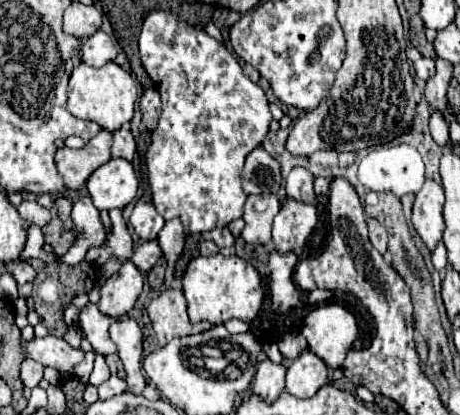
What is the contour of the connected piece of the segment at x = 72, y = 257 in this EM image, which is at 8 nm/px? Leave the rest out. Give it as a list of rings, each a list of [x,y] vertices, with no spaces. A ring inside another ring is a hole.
[[[80,197],[74,203],[72,221],[74,221],[74,227],[76,227],[78,237],[76,237],[76,243],[62,257],[62,263],[78,265],[78,263],[84,261],[86,251],[90,247],[98,247],[104,241],[106,231],[104,231],[104,225],[100,221],[100,213],[94,207],[94,203],[92,203],[90,197]]]

